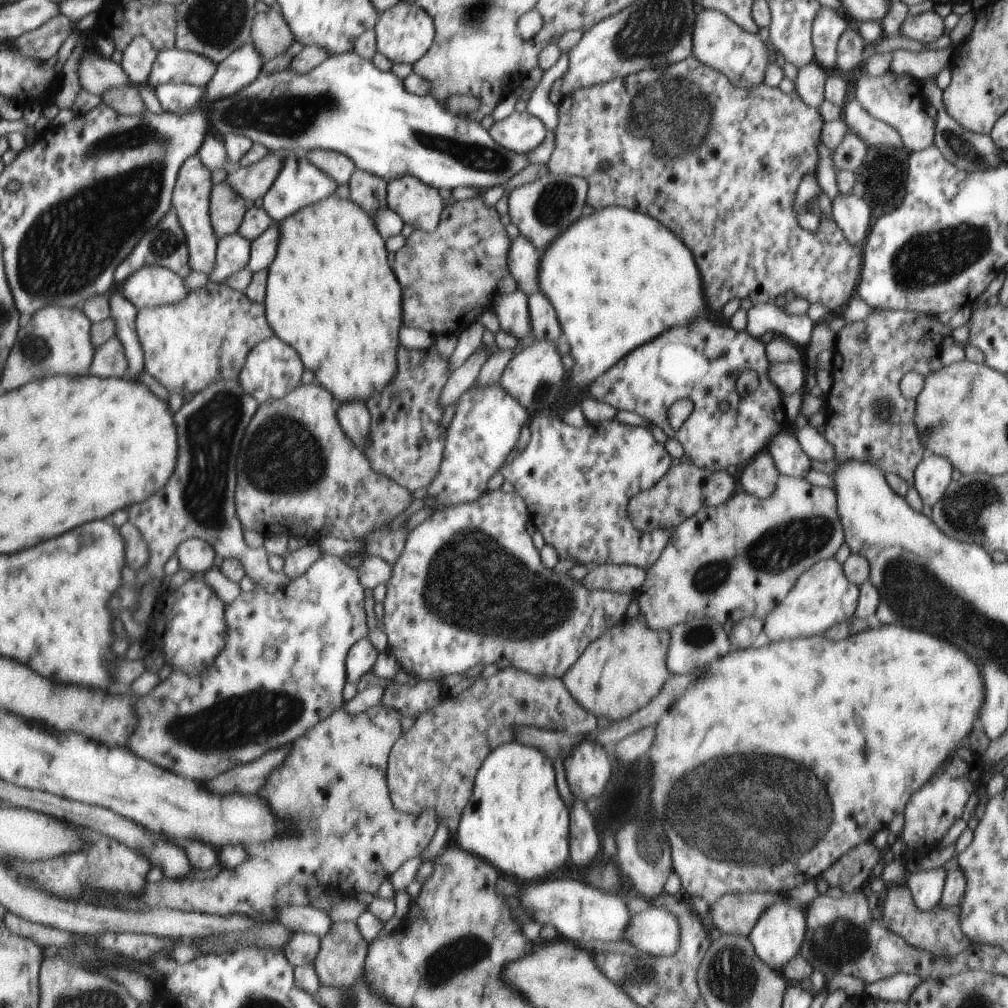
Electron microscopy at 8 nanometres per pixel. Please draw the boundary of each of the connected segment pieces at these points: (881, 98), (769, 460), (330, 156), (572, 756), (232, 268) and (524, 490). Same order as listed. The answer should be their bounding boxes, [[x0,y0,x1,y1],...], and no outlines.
[[856,68,935,153],[740,452,779,499],[307,149,359,185],[563,738,612,801],[211,234,254,284],[498,412,674,570]]

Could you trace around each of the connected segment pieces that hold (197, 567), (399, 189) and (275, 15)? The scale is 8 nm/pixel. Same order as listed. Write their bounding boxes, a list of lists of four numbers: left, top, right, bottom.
[[176,538,220,573],[386,175,446,232],[253,7,296,61]]

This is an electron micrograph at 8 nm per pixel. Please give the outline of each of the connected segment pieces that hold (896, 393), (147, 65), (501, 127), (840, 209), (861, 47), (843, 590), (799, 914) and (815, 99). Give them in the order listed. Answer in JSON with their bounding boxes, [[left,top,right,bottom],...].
[[818,311,952,486],[122,36,159,86],[489,111,546,154],[831,194,872,249],[838,26,867,74],[762,557,858,641],[749,902,806,968],[795,61,828,109]]

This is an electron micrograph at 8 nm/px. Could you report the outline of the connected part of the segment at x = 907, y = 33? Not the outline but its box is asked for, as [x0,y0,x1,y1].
[898,10,946,46]

